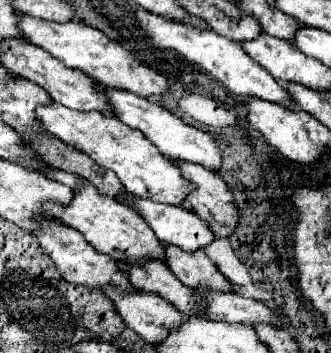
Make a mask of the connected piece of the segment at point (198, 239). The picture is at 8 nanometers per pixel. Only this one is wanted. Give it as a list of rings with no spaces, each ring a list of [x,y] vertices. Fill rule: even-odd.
[[[128,195],[124,203],[134,207],[166,245],[176,245],[192,253],[204,249],[216,239],[210,223],[200,219],[192,209],[160,205],[148,199],[136,199],[134,195]]]

